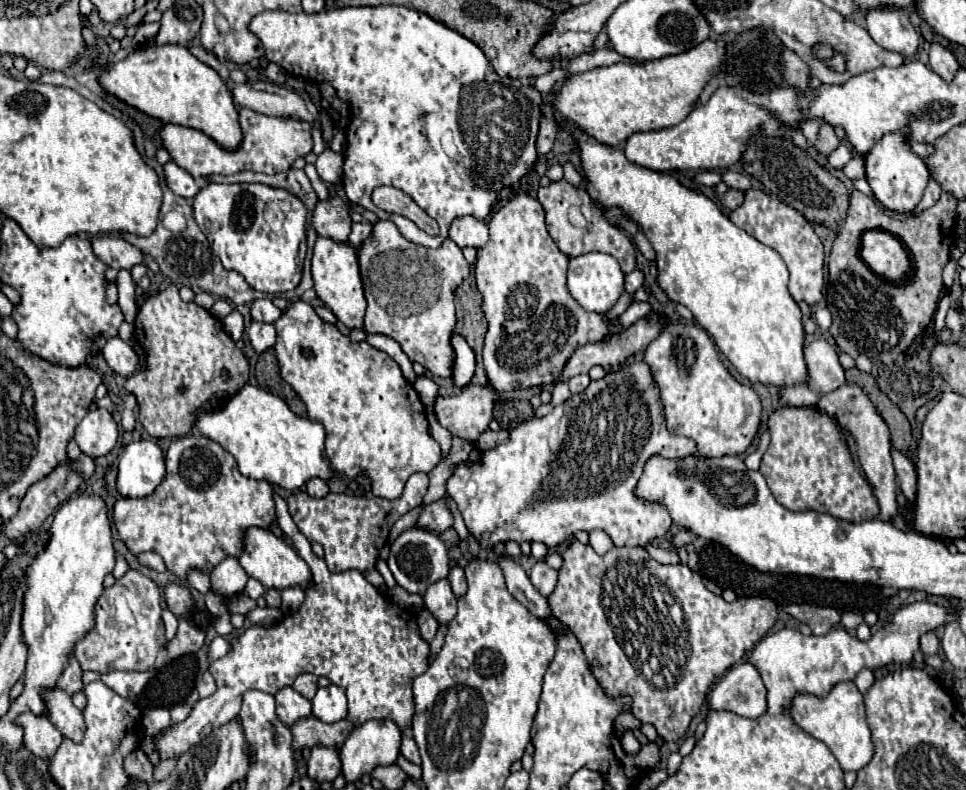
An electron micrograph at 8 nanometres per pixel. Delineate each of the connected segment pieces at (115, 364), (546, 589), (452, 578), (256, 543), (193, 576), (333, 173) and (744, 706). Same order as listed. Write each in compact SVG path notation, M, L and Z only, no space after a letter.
M111 338L107 340L105 348L101 350L103 356L105 356L105 362L109 364L109 368L115 372L115 374L121 374L121 376L131 376L137 368L137 354L133 352L133 348L123 342L121 338Z
M539 560L533 564L529 578L543 596L549 596L557 584L557 570L553 570L545 560Z
M457 564L457 566L453 566L453 568L449 570L447 580L449 580L449 584L451 584L451 588L453 588L453 590L467 590L465 572L463 572L463 568L461 568L459 564Z
M251 528L245 532L245 550L239 558L241 566L245 568L245 572L259 580L265 588L277 588L277 590L285 590L285 588L307 588L313 584L313 576L309 566L305 564L303 558L299 558L297 550L293 550L293 546L285 544L281 538L277 538L273 532L263 530L263 528Z
M189 572L187 582L189 582L193 588L197 588L199 592L203 592L203 594L207 594L207 592L211 590L209 578L207 578L207 574L203 574L203 572Z
M329 146L318 155L316 170L323 182L339 184L343 178L343 154L333 152Z
M751 662L735 664L709 694L709 708L731 710L739 716L759 718L767 710L767 690Z

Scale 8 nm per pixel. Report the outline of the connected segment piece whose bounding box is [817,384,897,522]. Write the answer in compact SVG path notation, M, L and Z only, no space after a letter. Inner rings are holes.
M843 384L837 390L823 394L817 406L825 410L829 416L833 416L841 428L849 428L849 432L857 440L857 456L859 456L861 468L879 504L877 520L891 522L897 516L897 500L895 500L897 486L895 486L895 470L893 470L893 460L891 460L891 440L889 440L887 424L883 424L883 418L875 412L875 406L871 404L871 400L855 384Z

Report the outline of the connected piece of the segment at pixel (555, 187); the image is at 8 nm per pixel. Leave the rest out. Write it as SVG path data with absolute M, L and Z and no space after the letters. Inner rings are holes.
M567 180L561 182L551 182L547 188L539 188L539 202L545 208L545 216L547 216L547 230L551 234L551 238L555 240L555 244L559 246L559 250L563 254L567 254L569 258L587 254L587 252L605 252L617 258L617 262L621 264L623 272L629 274L635 270L635 246L631 244L631 240L625 236L623 230L619 230L617 226L611 226L605 218L603 218L603 208L593 204L591 196L587 194L585 182L581 184L581 188L573 188ZM571 206L579 206L587 224L583 228L575 228L569 224L567 220L567 212Z

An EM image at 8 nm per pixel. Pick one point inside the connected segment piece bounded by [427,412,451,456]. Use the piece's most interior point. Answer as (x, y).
(440, 434)

